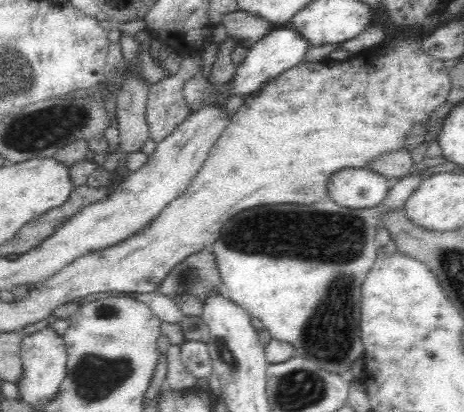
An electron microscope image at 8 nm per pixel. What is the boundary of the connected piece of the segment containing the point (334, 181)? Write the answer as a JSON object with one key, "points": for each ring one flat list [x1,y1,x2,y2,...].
{"points":[[368,167,341,169,329,177,329,197,349,209,365,209,378,206,388,195,390,182,386,177]]}

